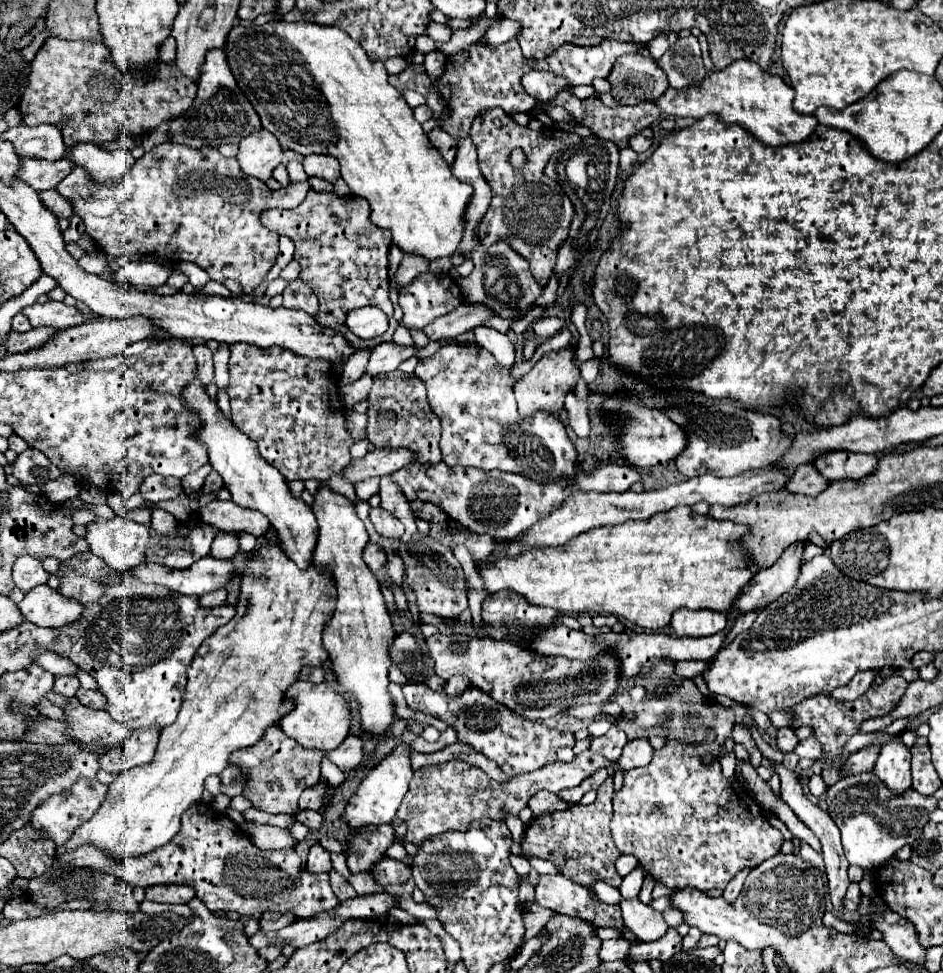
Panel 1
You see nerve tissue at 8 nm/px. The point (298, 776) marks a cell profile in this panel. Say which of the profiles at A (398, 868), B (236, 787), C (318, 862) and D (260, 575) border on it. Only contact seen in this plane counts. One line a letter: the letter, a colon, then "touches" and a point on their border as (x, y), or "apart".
A: apart
B: touches (238, 768)
C: apart
D: touches (252, 744)

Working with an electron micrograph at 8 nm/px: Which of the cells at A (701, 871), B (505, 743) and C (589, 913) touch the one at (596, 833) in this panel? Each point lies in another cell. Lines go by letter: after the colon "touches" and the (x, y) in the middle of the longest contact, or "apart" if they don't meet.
A: touches (609, 826)
B: apart
C: touches (574, 881)

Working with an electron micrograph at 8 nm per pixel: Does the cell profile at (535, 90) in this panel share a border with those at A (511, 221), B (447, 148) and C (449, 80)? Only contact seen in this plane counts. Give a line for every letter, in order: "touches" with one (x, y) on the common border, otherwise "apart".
A: apart
B: apart
C: touches (524, 88)

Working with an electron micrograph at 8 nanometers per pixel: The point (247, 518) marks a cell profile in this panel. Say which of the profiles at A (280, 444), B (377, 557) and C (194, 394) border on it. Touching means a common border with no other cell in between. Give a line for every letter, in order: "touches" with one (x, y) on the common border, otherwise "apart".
A: apart
B: apart
C: touches (252, 509)

